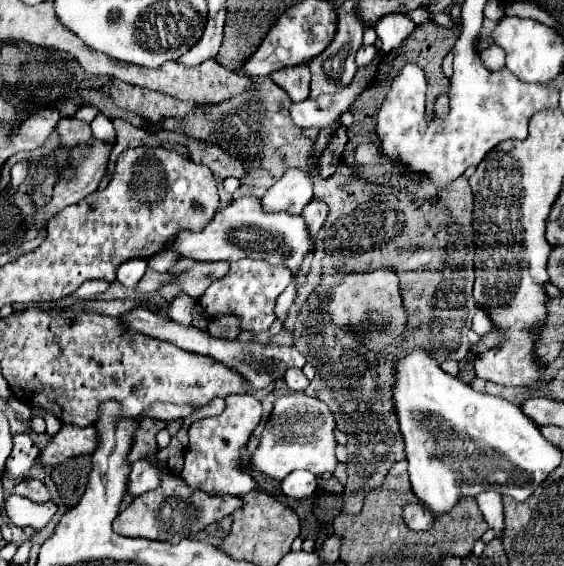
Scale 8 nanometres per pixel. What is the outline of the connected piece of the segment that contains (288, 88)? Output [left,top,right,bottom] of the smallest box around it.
[270,63,310,101]

